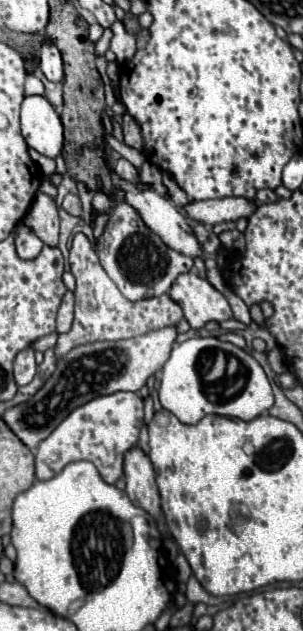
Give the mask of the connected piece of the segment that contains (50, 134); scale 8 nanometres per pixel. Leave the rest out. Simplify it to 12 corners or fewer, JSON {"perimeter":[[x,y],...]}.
{"perimeter":[[26,95],[22,137],[38,153],[62,151],[62,121],[46,97]]}

